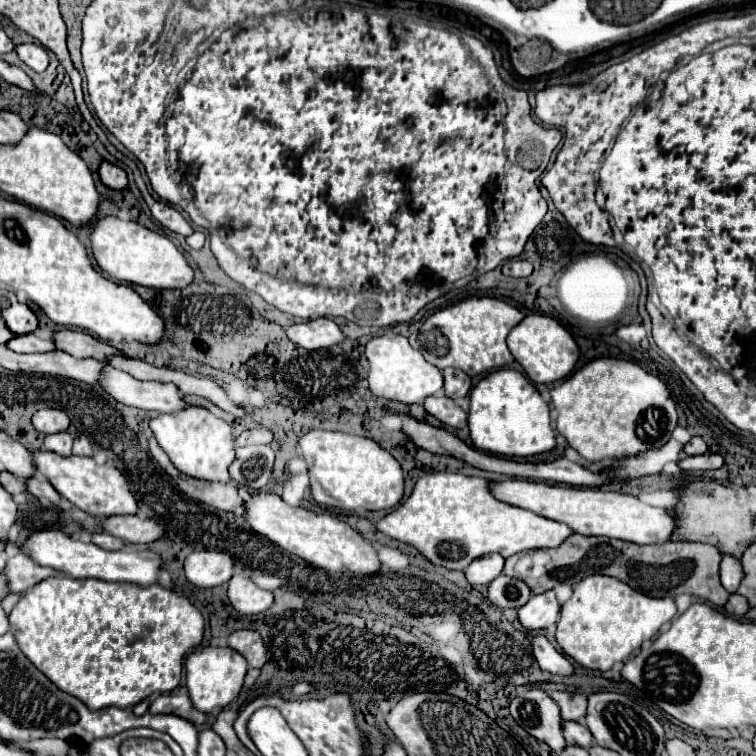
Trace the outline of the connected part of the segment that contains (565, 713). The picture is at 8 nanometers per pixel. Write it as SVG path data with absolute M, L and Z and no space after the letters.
M551 691L551 699L559 705L561 717L569 721L581 721L587 707L587 697L583 693L569 691Z

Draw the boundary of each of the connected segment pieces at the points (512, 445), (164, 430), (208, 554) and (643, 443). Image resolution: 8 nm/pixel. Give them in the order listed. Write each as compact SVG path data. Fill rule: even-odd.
M515 369L491 371L473 387L469 393L469 431L479 451L503 457L531 457L551 453L557 447L549 405L533 383Z
M191 407L181 411L179 415L157 415L151 421L151 431L159 443L159 447L169 455L171 463L185 475L205 479L205 481L221 481L229 483L229 463L235 457L235 441L231 433L231 425L223 419L215 417L207 409Z
M195 551L185 559L185 577L197 587L217 587L235 573L235 561L225 551Z
M595 359L567 377L551 391L559 413L557 429L587 461L629 459L641 451L657 449L671 439L677 427L677 407L667 385L623 359Z

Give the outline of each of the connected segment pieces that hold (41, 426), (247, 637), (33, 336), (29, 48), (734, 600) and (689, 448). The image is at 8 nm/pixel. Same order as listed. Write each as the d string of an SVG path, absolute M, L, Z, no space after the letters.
M44 408L33 415L33 425L41 433L59 433L69 427L69 417L61 409Z
M253 629L233 631L233 633L229 635L229 647L235 649L235 651L239 651L239 653L247 659L249 667L259 669L259 667L263 667L265 661L267 661L263 639L261 639L261 635L257 635L257 631L253 631Z
M31 331L29 335L15 335L9 339L7 347L17 351L17 353L43 353L43 351L53 351L55 345L51 341L53 331Z
M23 43L23 45L17 45L15 47L19 59L29 65L33 71L41 73L47 69L49 65L49 57L47 57L47 51L41 47L41 45L31 45L31 43Z
M733 593L733 595L729 597L729 601L727 601L725 609L727 609L727 613L731 613L731 615L743 617L751 607L749 607L749 603L747 603L747 599L745 599L745 597L741 597L741 595Z
M693 437L689 443L685 443L683 451L687 455L703 455L703 453L707 453L707 445L705 445L705 441L701 437Z

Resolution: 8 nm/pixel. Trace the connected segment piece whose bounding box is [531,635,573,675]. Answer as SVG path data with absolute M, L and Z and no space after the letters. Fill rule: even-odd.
M545 635L531 637L531 649L533 649L533 655L543 671L559 673L559 675L571 675L573 673L573 665L569 663L569 659L563 653L559 653L549 643L549 639Z

